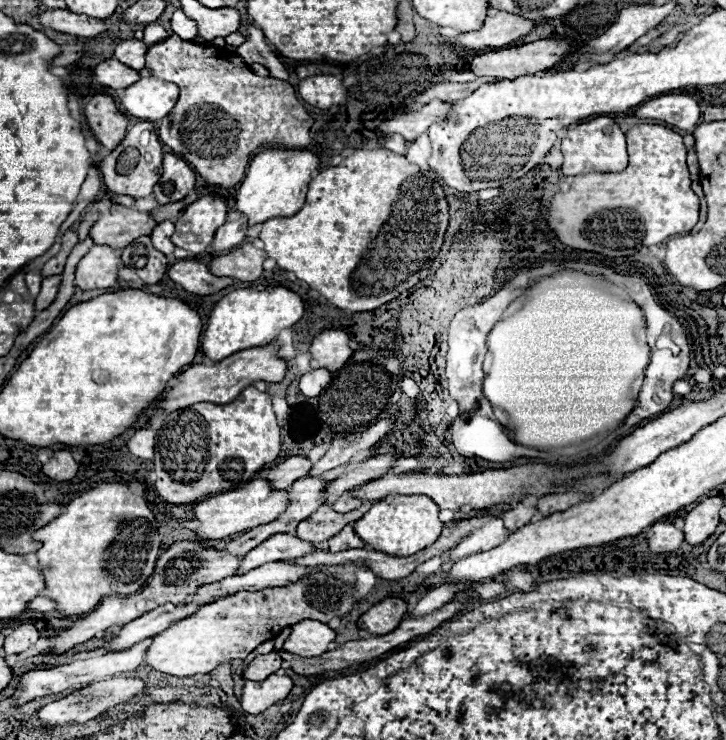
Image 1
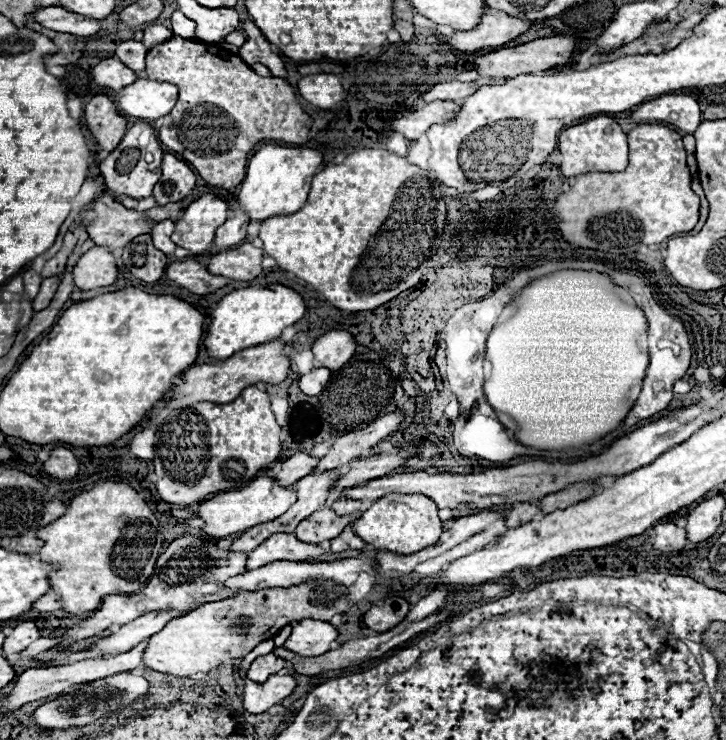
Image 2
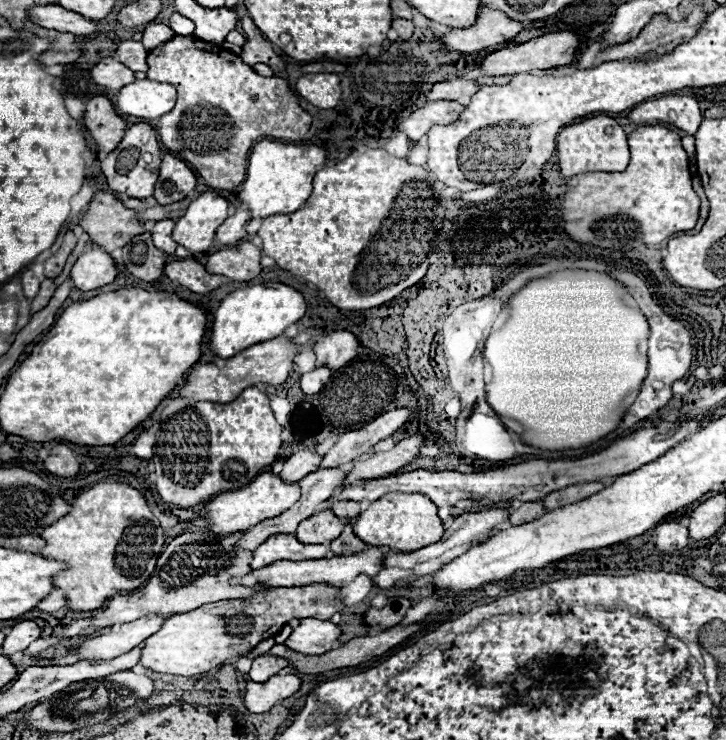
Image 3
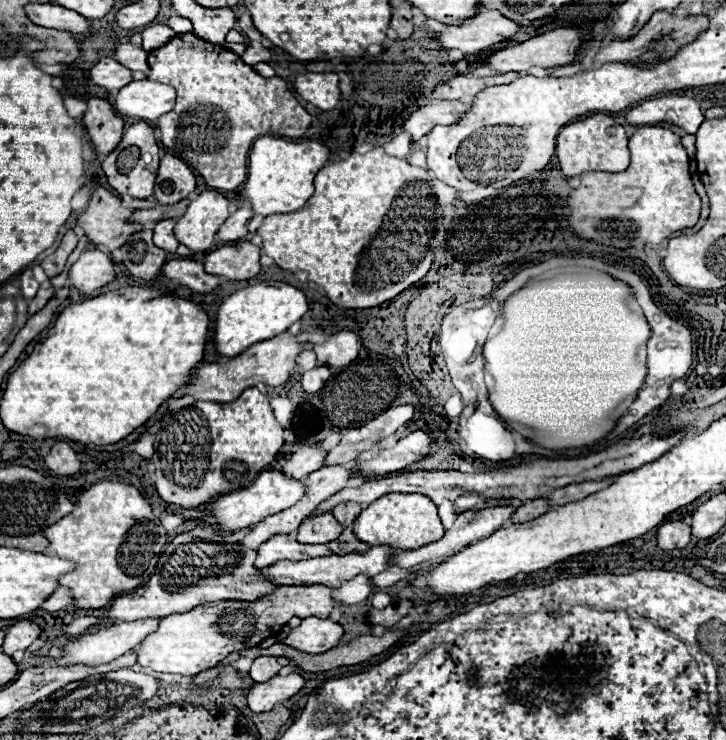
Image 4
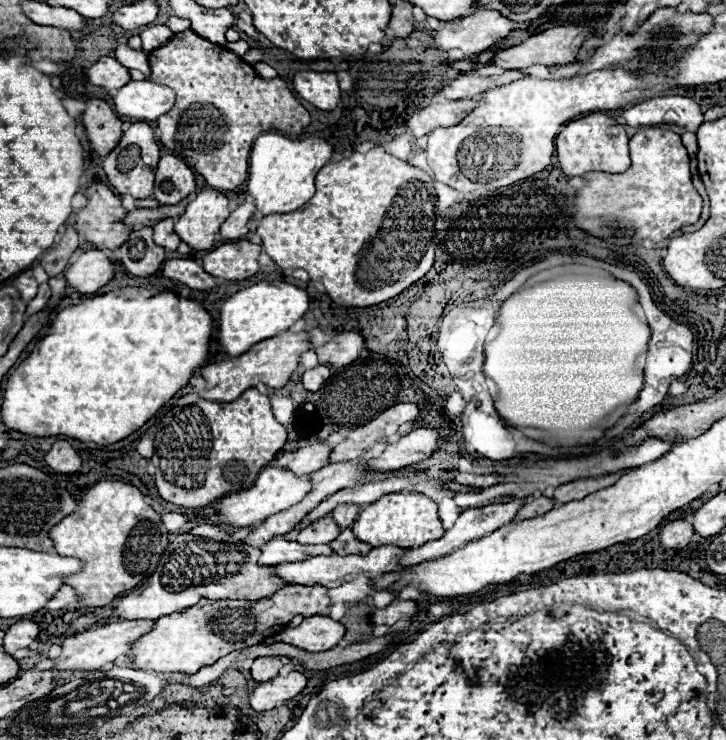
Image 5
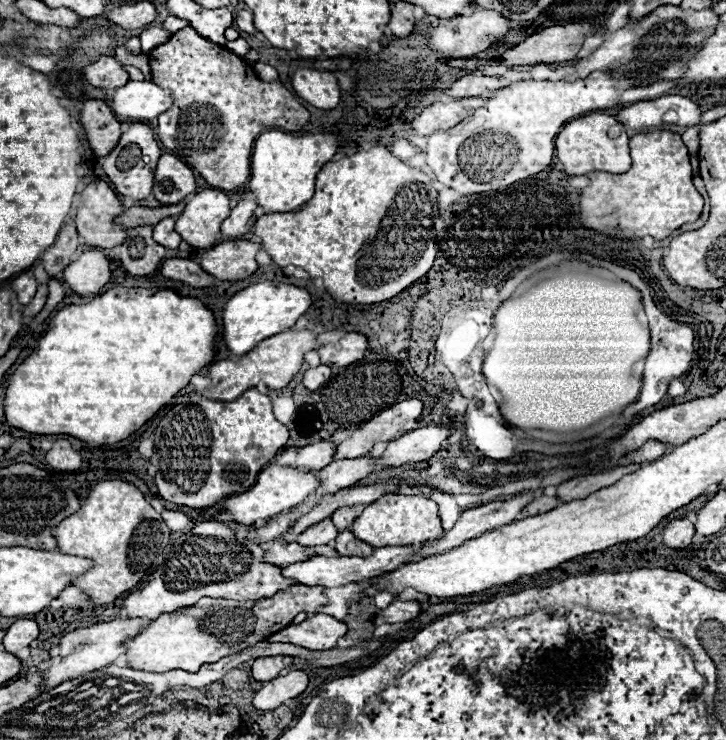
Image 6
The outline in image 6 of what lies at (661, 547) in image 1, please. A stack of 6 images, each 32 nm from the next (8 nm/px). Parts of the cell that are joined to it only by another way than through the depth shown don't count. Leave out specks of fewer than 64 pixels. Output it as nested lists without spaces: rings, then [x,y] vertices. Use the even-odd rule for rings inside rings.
[[[688,518],[672,520],[664,528],[664,544],[670,548],[686,548],[692,542],[694,534],[696,534],[696,528]]]

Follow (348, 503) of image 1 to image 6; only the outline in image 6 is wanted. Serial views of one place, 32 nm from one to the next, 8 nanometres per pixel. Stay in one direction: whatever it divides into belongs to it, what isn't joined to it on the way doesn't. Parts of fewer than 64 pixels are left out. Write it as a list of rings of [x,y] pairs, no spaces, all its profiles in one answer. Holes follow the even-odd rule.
[[[338,508],[334,514],[332,514],[332,522],[336,524],[338,532],[344,532],[352,526],[352,522],[356,520],[356,514],[354,514],[354,508]]]

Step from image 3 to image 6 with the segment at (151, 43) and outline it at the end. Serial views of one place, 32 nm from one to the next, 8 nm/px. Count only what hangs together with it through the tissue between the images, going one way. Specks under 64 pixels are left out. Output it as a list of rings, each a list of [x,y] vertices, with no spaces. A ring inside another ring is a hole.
[[[156,26],[156,28],[148,28],[140,34],[140,42],[142,42],[142,52],[148,54],[152,48],[164,44],[164,40],[168,40],[168,36],[172,36],[170,32],[166,32],[164,28]]]

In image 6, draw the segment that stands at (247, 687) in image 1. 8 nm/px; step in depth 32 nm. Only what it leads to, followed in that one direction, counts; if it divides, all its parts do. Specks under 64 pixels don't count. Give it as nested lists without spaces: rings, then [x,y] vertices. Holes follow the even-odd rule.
[[[292,670],[286,676],[278,676],[266,682],[254,696],[254,706],[258,710],[274,710],[286,700],[300,696],[308,686],[308,674],[304,670]]]

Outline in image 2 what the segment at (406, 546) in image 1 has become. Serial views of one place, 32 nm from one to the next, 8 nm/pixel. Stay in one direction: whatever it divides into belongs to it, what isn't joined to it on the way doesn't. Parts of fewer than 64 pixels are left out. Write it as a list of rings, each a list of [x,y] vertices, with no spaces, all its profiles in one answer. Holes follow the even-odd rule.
[[[388,494],[376,500],[354,524],[356,536],[366,544],[376,546],[378,550],[388,552],[416,552],[424,546],[434,544],[442,536],[442,520],[438,518],[436,504],[422,494]]]

